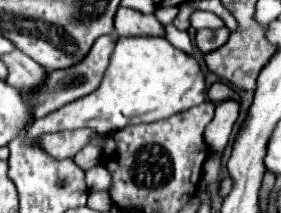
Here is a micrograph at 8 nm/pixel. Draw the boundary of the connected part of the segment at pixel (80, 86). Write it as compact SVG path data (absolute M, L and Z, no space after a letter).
M111 34L101 36L93 44L93 48L89 50L89 56L85 56L85 60L81 60L81 64L75 64L73 68L61 68L57 72L49 72L49 84L45 84L45 92L37 92L37 96L23 96L27 100L27 104L33 106L33 112L35 112L33 120L39 120L41 116L45 116L49 112L59 110L67 102L73 102L73 100L77 100L77 98L81 98L85 94L91 94L99 86L99 82L103 78L103 72L105 72L105 68L109 64L113 42L115 40L113 40Z

